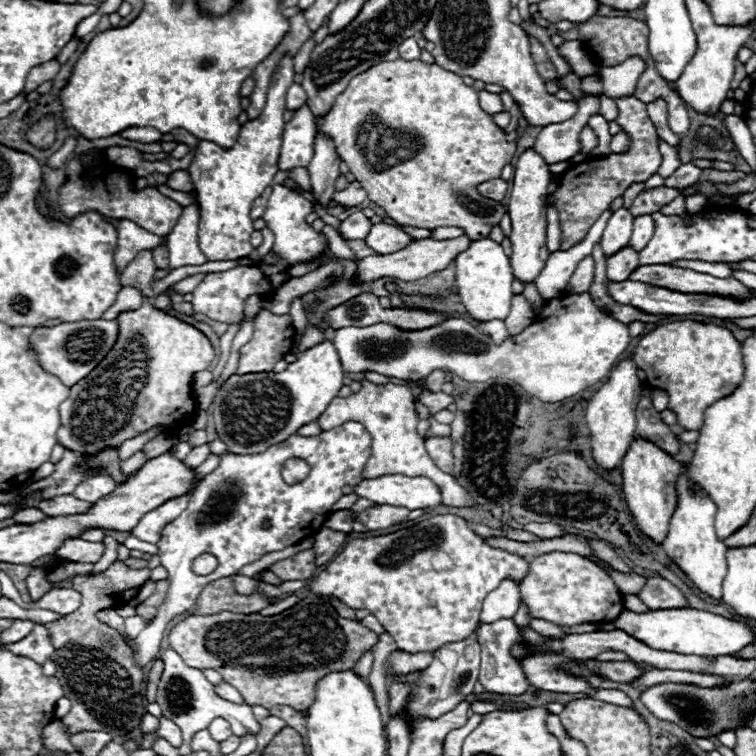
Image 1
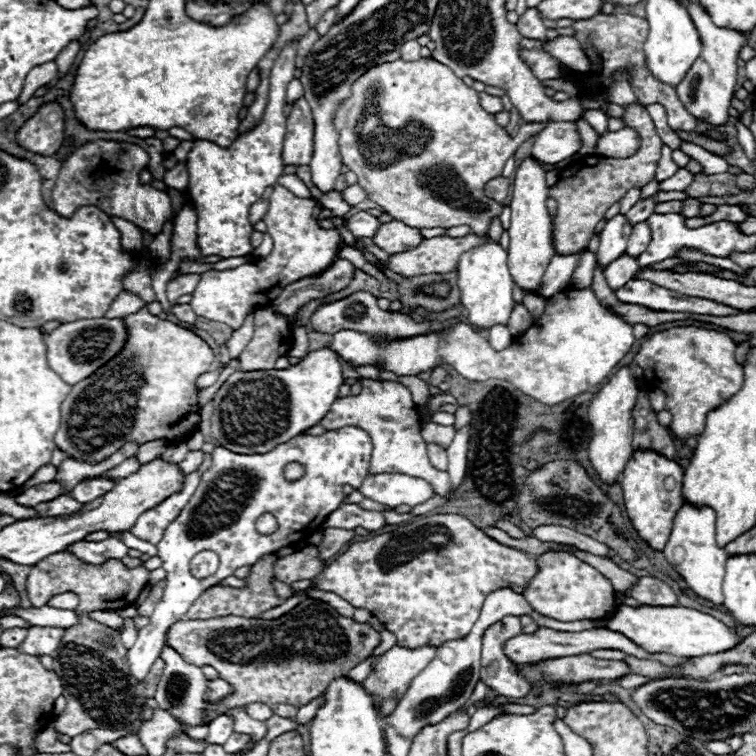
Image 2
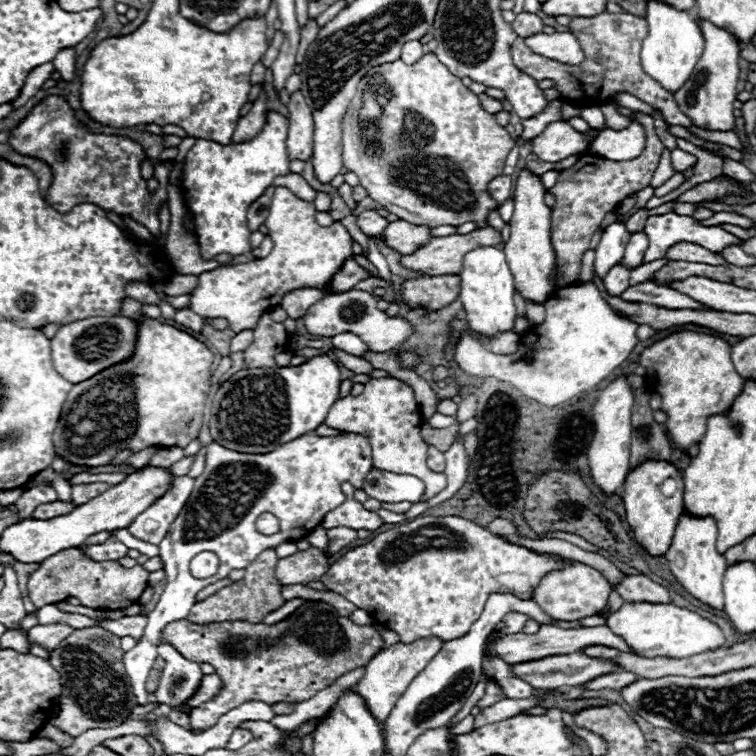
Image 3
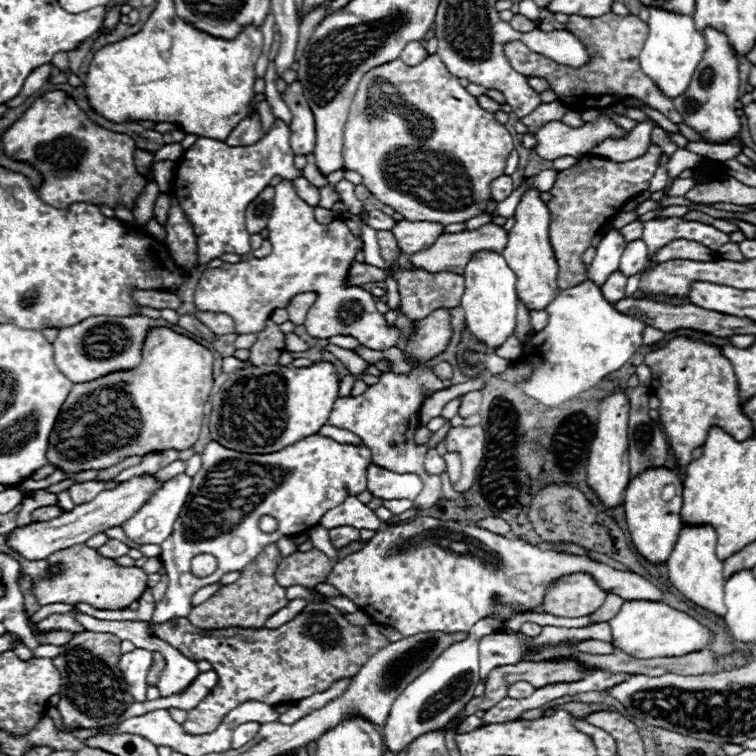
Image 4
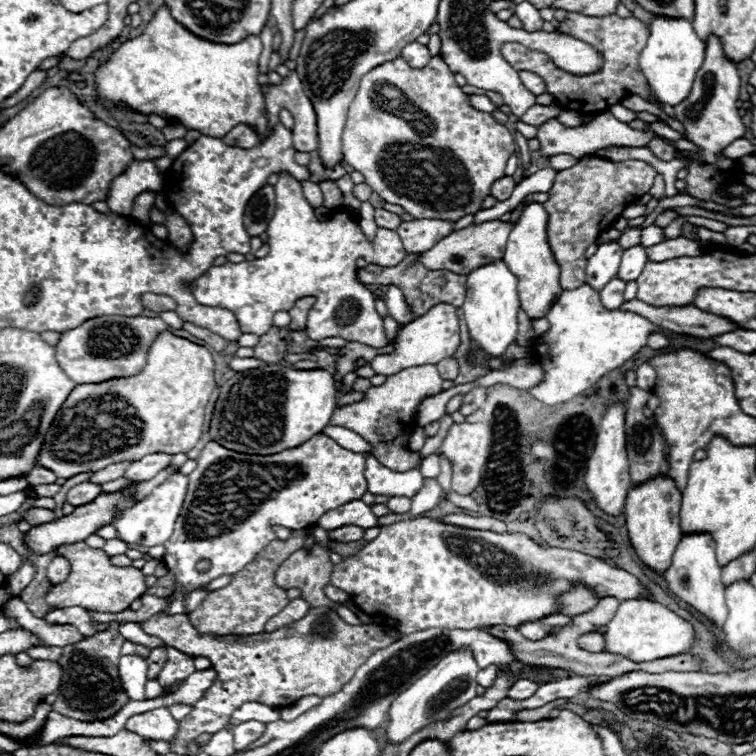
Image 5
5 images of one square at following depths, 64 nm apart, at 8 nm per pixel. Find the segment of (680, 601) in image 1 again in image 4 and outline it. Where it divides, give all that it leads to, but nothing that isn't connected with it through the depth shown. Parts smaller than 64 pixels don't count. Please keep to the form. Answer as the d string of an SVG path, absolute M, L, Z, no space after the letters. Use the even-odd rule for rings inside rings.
M418 516L416 526L410 524L384 526L362 550L336 562L326 578L374 620L388 620L376 624L394 626L406 638L422 632L468 632L486 614L506 618L512 612L542 606L544 590L554 578L580 570L590 572L604 590L624 600L662 600L662 590L634 572L620 572L602 562L556 550L540 550L526 540L508 540L470 522ZM514 576L520 576L520 588L508 584L508 578ZM492 596L500 596L510 606L504 610L492 606Z

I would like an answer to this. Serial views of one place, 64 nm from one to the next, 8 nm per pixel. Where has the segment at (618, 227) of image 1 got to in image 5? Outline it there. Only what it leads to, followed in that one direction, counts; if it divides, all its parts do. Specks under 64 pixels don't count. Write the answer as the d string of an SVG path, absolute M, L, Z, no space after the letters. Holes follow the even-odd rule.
M618 242L598 246L598 252L588 260L586 266L586 282L594 286L594 290L602 290L602 286L606 286L606 282L618 274L622 252L624 250L618 246Z

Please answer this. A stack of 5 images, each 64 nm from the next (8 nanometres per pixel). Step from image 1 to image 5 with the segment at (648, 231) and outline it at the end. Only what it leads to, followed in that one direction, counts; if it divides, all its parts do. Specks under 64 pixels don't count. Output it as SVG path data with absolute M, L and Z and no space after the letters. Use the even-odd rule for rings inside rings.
M638 244L638 246L632 246L632 248L628 248L628 250L624 250L622 262L620 262L620 270L618 270L618 278L622 278L624 282L636 280L636 278L642 274L646 262L648 262L646 248L642 248L640 244Z

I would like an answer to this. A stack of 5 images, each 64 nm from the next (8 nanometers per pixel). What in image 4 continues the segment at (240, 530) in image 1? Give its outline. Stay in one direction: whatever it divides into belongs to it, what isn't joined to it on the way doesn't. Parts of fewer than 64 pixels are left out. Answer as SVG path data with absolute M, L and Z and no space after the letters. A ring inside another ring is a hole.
M312 434L308 438L298 440L296 444L290 444L282 448L280 452L272 454L242 454L236 450L228 450L220 446L218 442L210 442L202 452L202 470L192 478L192 488L186 500L186 506L182 508L182 514L178 516L178 522L174 522L170 538L160 544L162 554L162 566L168 576L168 590L164 598L156 604L156 610L152 614L152 620L148 622L148 634L152 636L152 626L168 622L172 618L186 618L192 608L192 596L202 586L218 582L226 572L242 570L246 564L250 564L268 544L278 542L282 536L296 536L312 526L318 526L320 518L332 510L334 506L340 506L348 494L360 494L366 490L366 446L358 444L340 444L332 438ZM270 514L278 518L278 532L264 534L258 528L260 516ZM198 554L214 554L218 560L218 570L208 578L196 578L190 572L190 560ZM134 648L132 652L120 656L120 670L128 682L130 694L134 694L135 701L146 700L146 690L148 690L146 676L152 666L152 656L154 652L142 650L142 648Z

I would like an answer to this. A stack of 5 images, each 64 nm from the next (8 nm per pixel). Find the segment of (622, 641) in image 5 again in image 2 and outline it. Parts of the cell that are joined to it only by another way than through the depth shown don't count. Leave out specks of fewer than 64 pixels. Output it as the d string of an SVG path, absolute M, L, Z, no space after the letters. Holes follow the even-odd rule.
M620 606L612 618L608 618L606 628L622 632L632 642L636 642L646 652L666 652L674 656L702 656L702 654L720 654L742 642L740 634L728 628L724 622L716 620L710 614L684 608L684 606Z

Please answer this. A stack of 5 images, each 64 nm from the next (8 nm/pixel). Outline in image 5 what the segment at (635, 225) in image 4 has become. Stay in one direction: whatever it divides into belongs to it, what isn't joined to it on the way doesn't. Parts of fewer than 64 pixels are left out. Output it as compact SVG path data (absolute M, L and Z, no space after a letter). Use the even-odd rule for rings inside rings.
M634 226L634 228L624 228L622 230L622 236L620 236L620 246L626 250L626 248L630 248L630 246L636 246L636 244L640 244L640 228L638 226Z

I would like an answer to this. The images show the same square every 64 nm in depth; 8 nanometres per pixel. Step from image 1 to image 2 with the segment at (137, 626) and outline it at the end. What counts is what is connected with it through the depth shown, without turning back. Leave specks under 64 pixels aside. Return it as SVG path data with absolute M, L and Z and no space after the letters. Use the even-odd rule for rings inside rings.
M126 618L124 620L124 632L122 632L122 644L126 648L130 648L136 642L136 634L138 634L138 628L134 626L134 620L132 618Z

